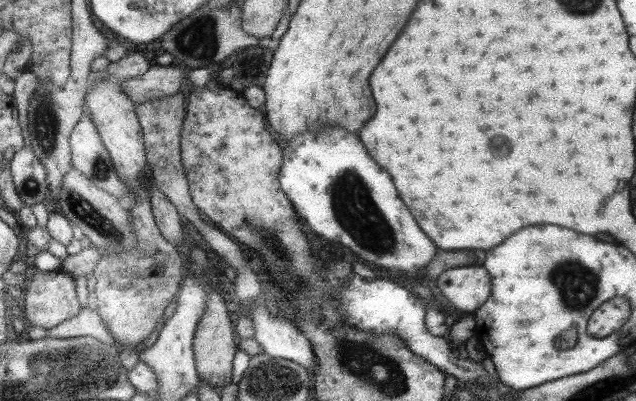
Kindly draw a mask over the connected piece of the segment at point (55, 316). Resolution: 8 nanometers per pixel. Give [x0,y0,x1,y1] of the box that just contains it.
[21,270,79,330]

